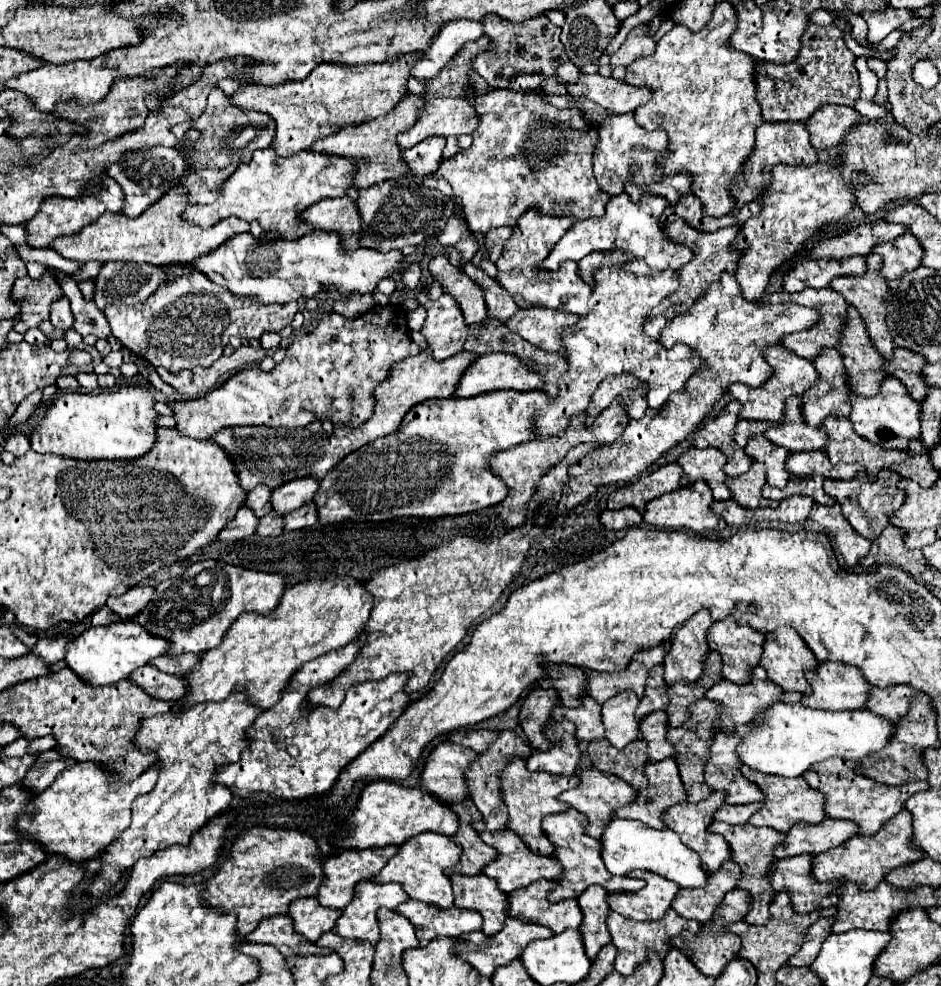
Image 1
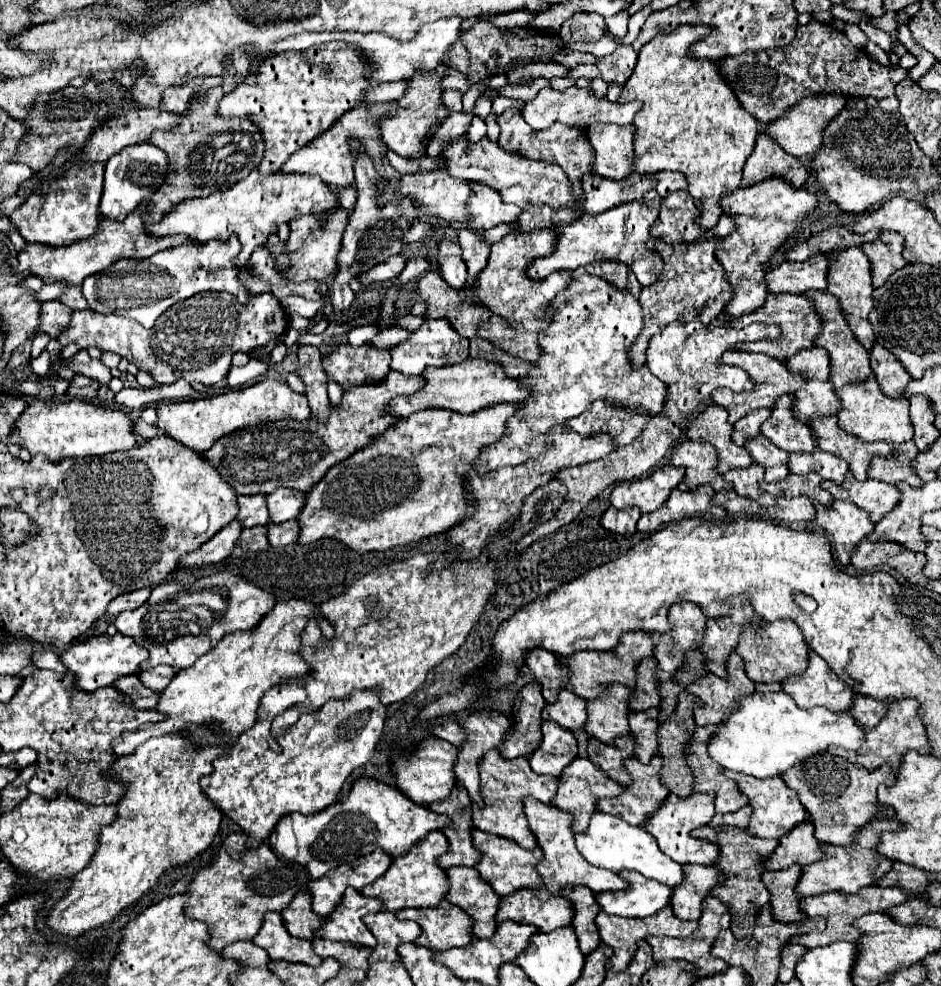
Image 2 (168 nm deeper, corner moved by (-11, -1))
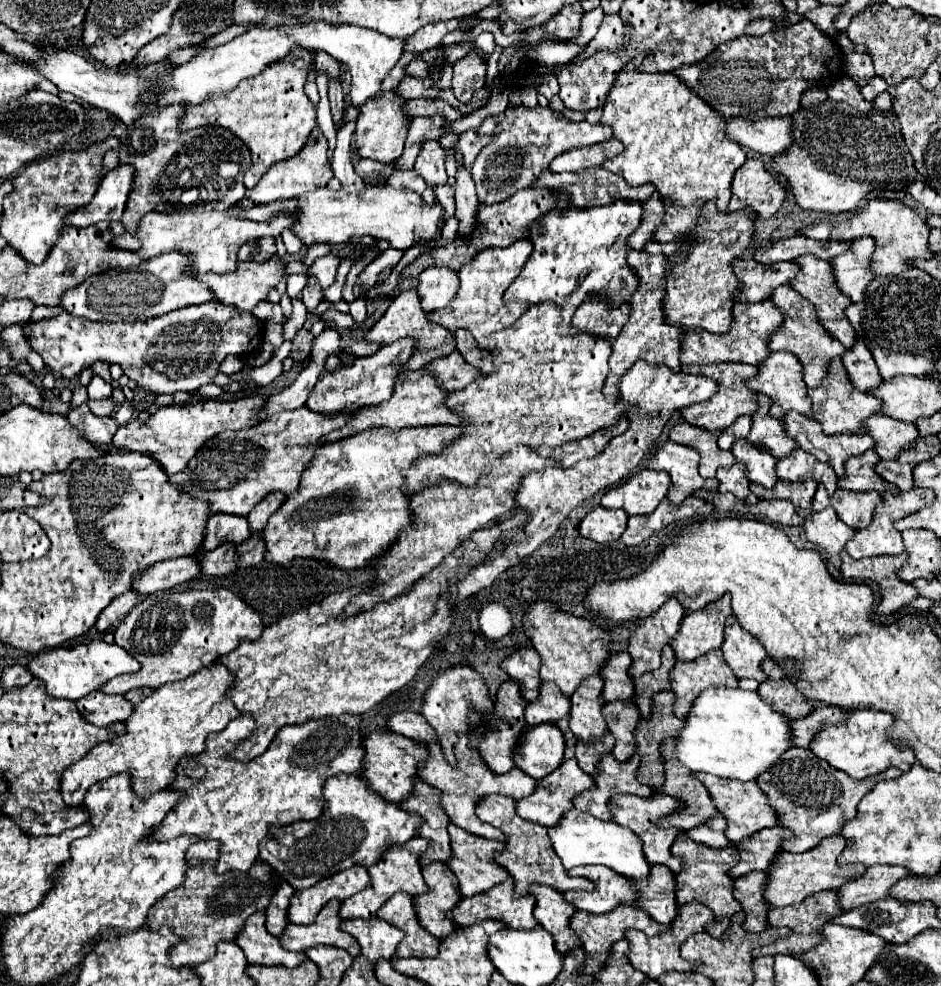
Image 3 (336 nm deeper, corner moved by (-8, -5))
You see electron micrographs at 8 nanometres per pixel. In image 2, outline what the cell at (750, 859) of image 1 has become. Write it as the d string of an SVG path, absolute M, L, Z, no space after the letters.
M705 825L701 829L693 831L693 837L701 837L701 839L709 839L709 841L717 841L721 845L721 857L717 861L717 867L727 875L725 883L717 885L717 889L711 893L717 899L721 899L725 905L729 905L731 913L733 913L733 925L731 931L735 937L743 939L747 935L753 935L755 929L755 919L759 909L769 903L769 889L763 883L763 861L773 853L773 849L777 849L779 841L769 841L769 839L761 839L757 835L751 835L747 829L741 827L711 827Z

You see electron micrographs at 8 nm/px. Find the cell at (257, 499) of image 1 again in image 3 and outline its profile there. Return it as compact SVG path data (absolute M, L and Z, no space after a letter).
M218 515L210 517L206 523L206 533L202 539L202 549L212 551L222 543L240 545L250 537L250 527L246 525L246 517L230 517L230 515Z

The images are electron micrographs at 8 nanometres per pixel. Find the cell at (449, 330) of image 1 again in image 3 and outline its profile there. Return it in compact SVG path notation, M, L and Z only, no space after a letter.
M396 341L392 345L380 347L376 353L368 357L356 359L352 365L346 365L342 369L322 375L316 387L312 389L306 401L306 407L322 415L340 415L340 413L354 413L360 407L390 399L390 393L394 391L394 381L398 373L402 371L402 365L408 361L412 347L414 347L414 341Z

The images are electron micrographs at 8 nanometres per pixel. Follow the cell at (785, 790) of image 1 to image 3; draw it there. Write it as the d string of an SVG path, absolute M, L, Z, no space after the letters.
M694 773L694 779L702 781L702 785L708 789L714 807L720 811L720 815L726 819L726 837L730 837L730 843L738 843L744 837L764 829L764 827L774 827L778 825L778 819L774 817L774 809L766 805L766 795L758 789L756 781L726 781L722 777L714 777L708 773Z

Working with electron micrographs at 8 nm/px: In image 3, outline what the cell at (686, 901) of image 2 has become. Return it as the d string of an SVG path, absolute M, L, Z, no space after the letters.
M652 865L646 879L630 879L636 891L636 905L658 923L670 923L676 917L678 903L674 899L676 881L666 865Z

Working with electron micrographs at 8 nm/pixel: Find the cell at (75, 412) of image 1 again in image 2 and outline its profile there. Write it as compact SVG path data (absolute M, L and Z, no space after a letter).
M35 399L19 417L17 429L13 433L13 443L23 445L31 455L43 453L49 457L49 461L59 461L63 457L89 457L107 455L115 451L129 451L131 447L145 445L147 439L133 431L133 417L129 413L111 405L89 403L81 399Z

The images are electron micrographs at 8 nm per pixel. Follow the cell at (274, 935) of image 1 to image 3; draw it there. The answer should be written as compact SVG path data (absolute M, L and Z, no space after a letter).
M264 911L252 913L240 933L236 935L234 943L244 951L248 963L258 965L284 965L294 967L306 959L304 953L290 953L278 945L278 939L266 931L264 925Z

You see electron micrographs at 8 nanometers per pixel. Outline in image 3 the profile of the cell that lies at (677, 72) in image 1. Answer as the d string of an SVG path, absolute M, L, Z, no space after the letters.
M636 55L636 63L628 63L624 69L614 79L614 85L610 93L606 95L606 101L602 105L602 125L610 125L614 131L614 137L622 141L624 151L616 155L614 159L608 159L602 163L604 169L618 173L624 177L624 181L632 187L652 183L656 191L662 197L664 203L664 219L662 225L654 231L654 241L656 243L668 243L680 237L682 229L692 229L694 227L694 217L698 217L698 209L708 199L716 201L718 211L726 211L728 201L730 201L730 181L734 177L734 171L744 165L746 153L742 147L734 141L730 141L724 135L724 119L720 113L716 113L710 105L706 105L700 97L696 97L686 85L674 77L674 73L640 73L636 67L642 63L642 59Z

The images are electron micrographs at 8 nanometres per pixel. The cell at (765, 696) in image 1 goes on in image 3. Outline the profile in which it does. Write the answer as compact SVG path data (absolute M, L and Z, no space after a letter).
M720 649L702 655L698 661L676 661L674 669L670 671L670 689L676 695L674 715L684 719L698 693L710 685L738 685L738 679L724 663Z

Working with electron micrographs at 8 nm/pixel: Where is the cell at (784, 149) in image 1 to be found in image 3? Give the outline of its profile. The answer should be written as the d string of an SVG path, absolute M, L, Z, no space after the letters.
M748 159L734 173L728 213L746 209L756 213L758 219L768 219L782 207L784 197L786 189L774 181L774 175L764 167L764 161Z

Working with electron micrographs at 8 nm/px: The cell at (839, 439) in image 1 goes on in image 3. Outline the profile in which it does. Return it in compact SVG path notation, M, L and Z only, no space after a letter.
M786 413L784 429L806 453L812 453L818 461L828 461L838 477L842 477L844 459L854 451L862 453L862 441L856 443L854 437L848 435L826 435L816 421L810 421L800 413Z

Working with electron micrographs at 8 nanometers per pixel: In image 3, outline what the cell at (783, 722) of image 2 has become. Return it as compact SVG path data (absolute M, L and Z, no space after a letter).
M706 687L690 707L684 727L676 735L676 759L688 767L690 771L704 771L712 773L716 777L728 777L728 779L740 779L740 781L754 781L760 773L764 773L774 761L778 761L780 753L784 753L790 747L790 727L786 717L780 717L780 713L774 713L770 705L764 705L764 701L758 697L756 691L742 691L740 687Z

